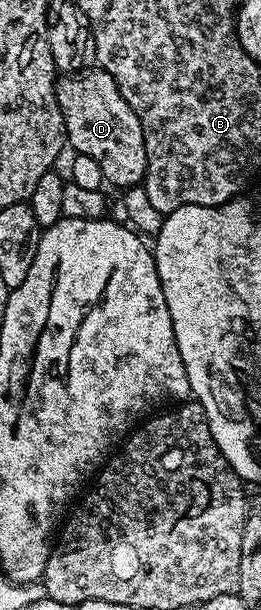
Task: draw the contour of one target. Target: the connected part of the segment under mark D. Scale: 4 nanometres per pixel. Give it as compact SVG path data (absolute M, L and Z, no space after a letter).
M90 67L84 73L65 75L57 83L57 102L59 111L63 115L65 124L65 140L68 148L74 154L82 153L87 159L95 159L99 163L99 171L103 171L108 184L118 185L121 191L126 191L133 186L140 186L145 179L147 167L147 151L145 150L145 132L127 99L119 91L115 79L107 70L100 67Z

